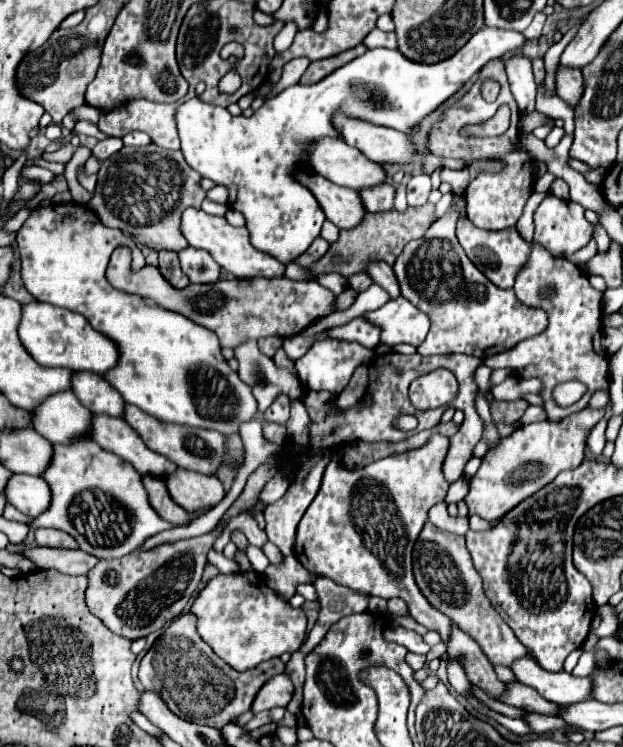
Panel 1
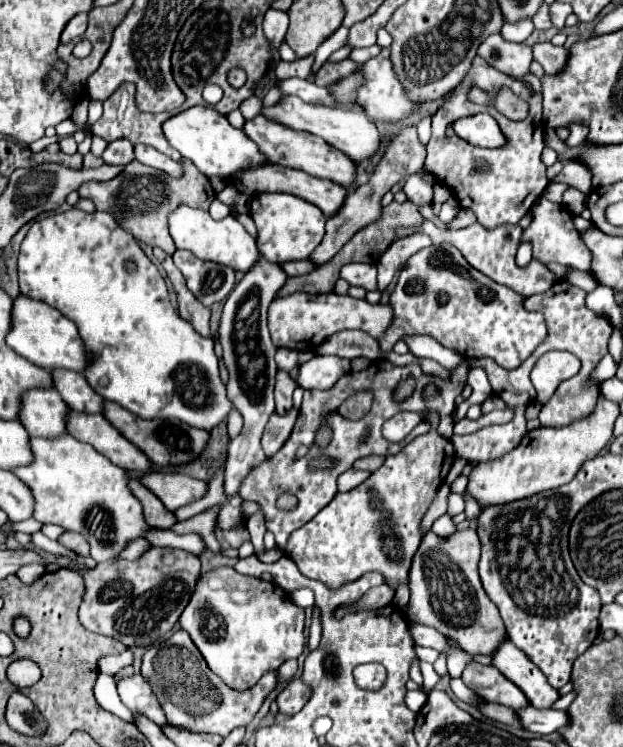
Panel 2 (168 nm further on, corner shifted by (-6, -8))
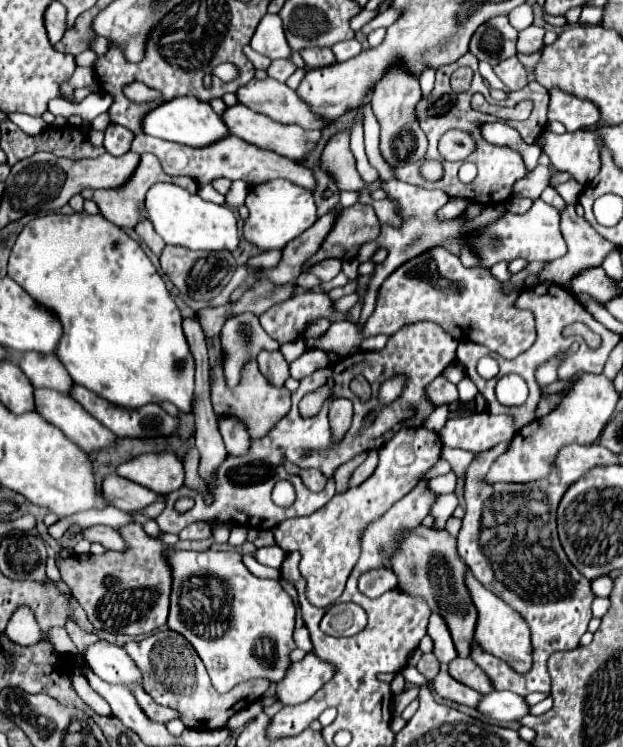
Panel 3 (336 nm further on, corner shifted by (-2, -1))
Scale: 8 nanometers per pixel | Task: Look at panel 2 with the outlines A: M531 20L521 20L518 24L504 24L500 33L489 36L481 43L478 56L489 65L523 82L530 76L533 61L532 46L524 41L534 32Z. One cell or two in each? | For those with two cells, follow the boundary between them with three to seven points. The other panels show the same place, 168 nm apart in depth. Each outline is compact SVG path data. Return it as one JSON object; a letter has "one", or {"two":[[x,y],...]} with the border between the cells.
{"A":{"two":[[500,33],[500,36],[509,42],[524,42]]}}

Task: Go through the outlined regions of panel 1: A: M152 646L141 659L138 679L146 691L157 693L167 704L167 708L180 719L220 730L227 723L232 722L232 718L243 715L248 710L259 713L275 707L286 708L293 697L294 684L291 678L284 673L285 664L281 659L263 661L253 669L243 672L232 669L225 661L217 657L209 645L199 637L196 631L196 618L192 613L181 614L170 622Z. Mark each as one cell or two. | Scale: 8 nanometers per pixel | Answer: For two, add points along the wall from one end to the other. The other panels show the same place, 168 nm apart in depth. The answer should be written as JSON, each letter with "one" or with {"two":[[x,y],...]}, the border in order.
{"A":{"two":[[283,673],[272,676],[257,691],[251,701],[250,709]]}}

